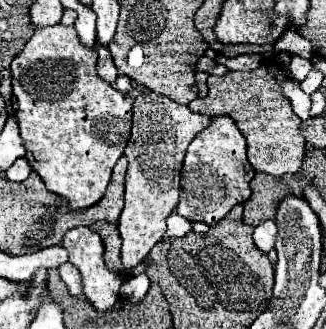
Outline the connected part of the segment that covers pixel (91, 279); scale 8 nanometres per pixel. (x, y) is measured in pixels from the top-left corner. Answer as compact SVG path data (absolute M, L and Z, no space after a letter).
M72 228L66 232L64 240L62 240L62 246L68 250L70 254L70 262L80 270L80 276L82 276L82 292L84 296L94 304L96 310L104 312L108 308L114 306L114 300L118 298L118 290L120 290L120 284L122 284L122 278L120 274L112 272L106 268L104 264L104 244L102 244L102 238L90 230L90 228Z

